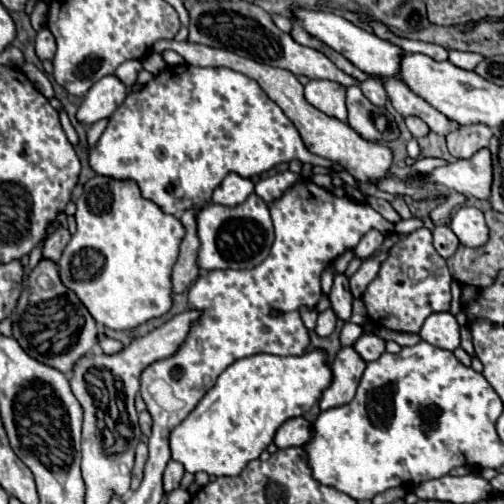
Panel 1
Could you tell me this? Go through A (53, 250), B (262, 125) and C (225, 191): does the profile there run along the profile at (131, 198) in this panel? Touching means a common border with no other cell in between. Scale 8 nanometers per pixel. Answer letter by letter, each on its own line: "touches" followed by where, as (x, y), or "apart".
A: touches (64, 248)
B: touches (140, 193)
C: apart

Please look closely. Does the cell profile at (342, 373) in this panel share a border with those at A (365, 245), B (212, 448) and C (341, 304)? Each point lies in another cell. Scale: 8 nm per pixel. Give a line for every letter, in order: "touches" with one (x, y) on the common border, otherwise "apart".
A: apart
B: touches (330, 384)
C: apart

